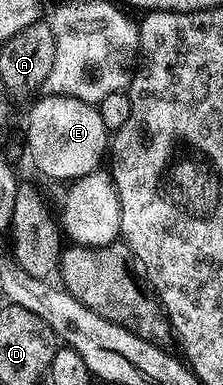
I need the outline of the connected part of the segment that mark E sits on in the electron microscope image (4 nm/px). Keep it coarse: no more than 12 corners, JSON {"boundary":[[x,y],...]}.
{"boundary":[[47,94],[26,118],[46,178],[99,169],[108,131],[97,105]]}

